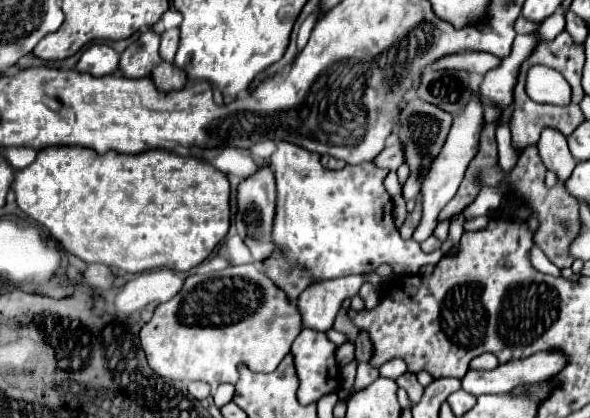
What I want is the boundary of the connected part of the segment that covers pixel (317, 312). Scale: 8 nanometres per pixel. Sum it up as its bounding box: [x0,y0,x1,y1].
[296,275,366,331]

